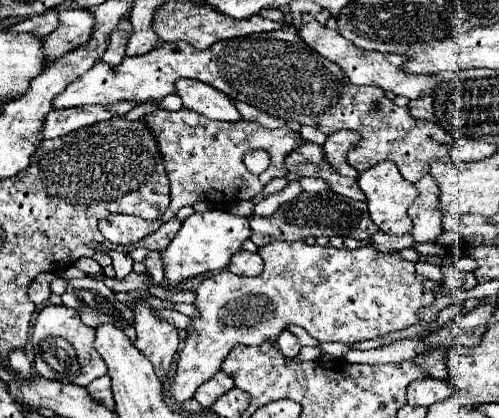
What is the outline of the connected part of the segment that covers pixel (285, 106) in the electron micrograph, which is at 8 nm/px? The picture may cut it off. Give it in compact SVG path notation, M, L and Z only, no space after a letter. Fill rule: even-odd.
M285 27L269 33L255 33L241 39L227 39L217 41L205 51L193 49L193 45L185 41L173 41L163 43L161 49L153 49L151 53L145 53L141 57L125 57L119 65L109 67L103 61L95 61L93 67L77 77L73 83L67 85L67 89L53 99L53 109L69 109L69 107L83 107L83 105L113 105L117 101L149 101L149 99L163 99L171 93L175 93L175 81L181 77L199 79L203 83L209 83L211 87L223 91L225 95L235 97L237 101L245 101L273 117L281 117L285 121L297 121L301 125L311 125L321 129L325 135L331 135L341 129L351 129L361 135L361 141L347 153L347 163L355 167L357 171L365 171L375 167L379 161L393 161L401 175L409 183L417 183L429 167L429 161L443 161L449 163L451 155L449 149L453 145L453 137L449 137L439 125L425 119L415 119L409 115L407 107L397 107L391 99L385 97L383 89L377 87L359 87L351 81L345 81L345 73L341 73L341 67L333 65L309 45L305 45L297 33L295 27Z

